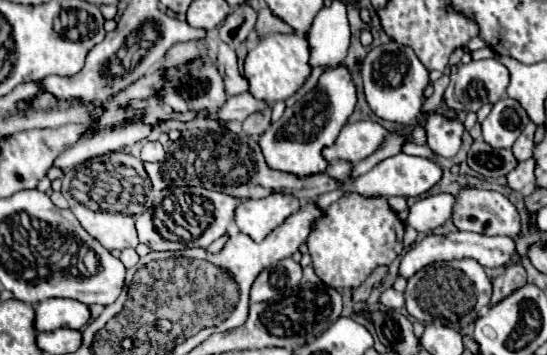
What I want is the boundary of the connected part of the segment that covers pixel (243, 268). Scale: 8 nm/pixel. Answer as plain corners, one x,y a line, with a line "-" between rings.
308,201
308,203
304,203
294,215
290,215
280,227
276,227
262,243
254,243
248,235
236,233
236,235
232,235
232,237
226,241
226,245
222,247
220,253
205,253
205,249
203,248
188,248
175,251
172,254
174,256
207,260
211,263
216,263
218,267
226,267
226,269
234,275
234,279
236,279
236,283
238,283
238,287
240,287
240,301
236,303
236,307
232,309
232,313
226,317
226,321
222,321
222,323
226,323
226,325
224,325
226,331
230,331
230,329
234,329
234,327
240,327
240,325
246,321
246,317
248,317
250,287
252,287
252,281
256,279
256,275
258,275
264,267
268,267
268,265
272,265
272,263
278,263
278,261
284,259
284,257
292,257
292,253
296,253
296,251
300,249
300,245
308,241
314,225
316,225
316,221
322,219
322,217
324,217
324,211
316,205
316,201

